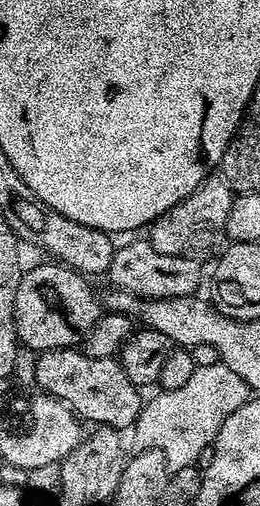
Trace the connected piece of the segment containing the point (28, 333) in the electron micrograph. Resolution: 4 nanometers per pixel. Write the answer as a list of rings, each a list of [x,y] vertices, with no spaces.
[[[62,263],[50,264],[28,268],[17,287],[16,334],[20,346],[34,351],[78,346],[101,316],[101,297],[91,290],[90,280]]]

